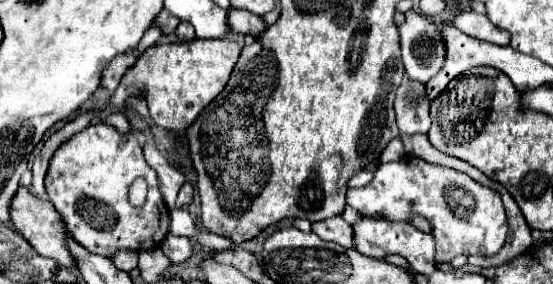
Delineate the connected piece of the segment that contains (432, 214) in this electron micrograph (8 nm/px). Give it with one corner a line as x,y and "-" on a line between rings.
403,157
395,163
379,165
371,183
361,189
349,189
347,197
349,197
349,205
365,217
381,215
389,221
405,221
405,223
411,223
415,215
425,217
431,225
431,235
437,245
437,253
435,253
437,263
449,263
457,255
495,255
505,245
507,239
505,207
501,203
501,197
493,189
479,185
477,181
473,181
469,175
461,171
433,165
419,157

